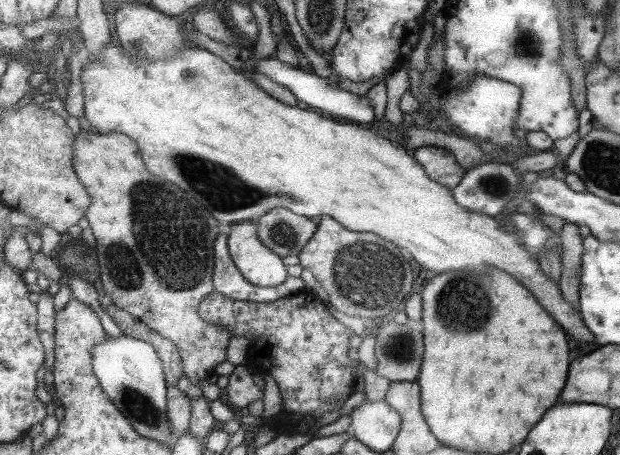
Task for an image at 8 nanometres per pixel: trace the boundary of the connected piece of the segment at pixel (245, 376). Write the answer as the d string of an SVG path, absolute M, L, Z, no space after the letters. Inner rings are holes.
M245 365L235 366L231 374L227 377L225 391L225 403L233 405L235 408L242 408L257 399L262 399L263 391L251 380L252 374L249 373Z

